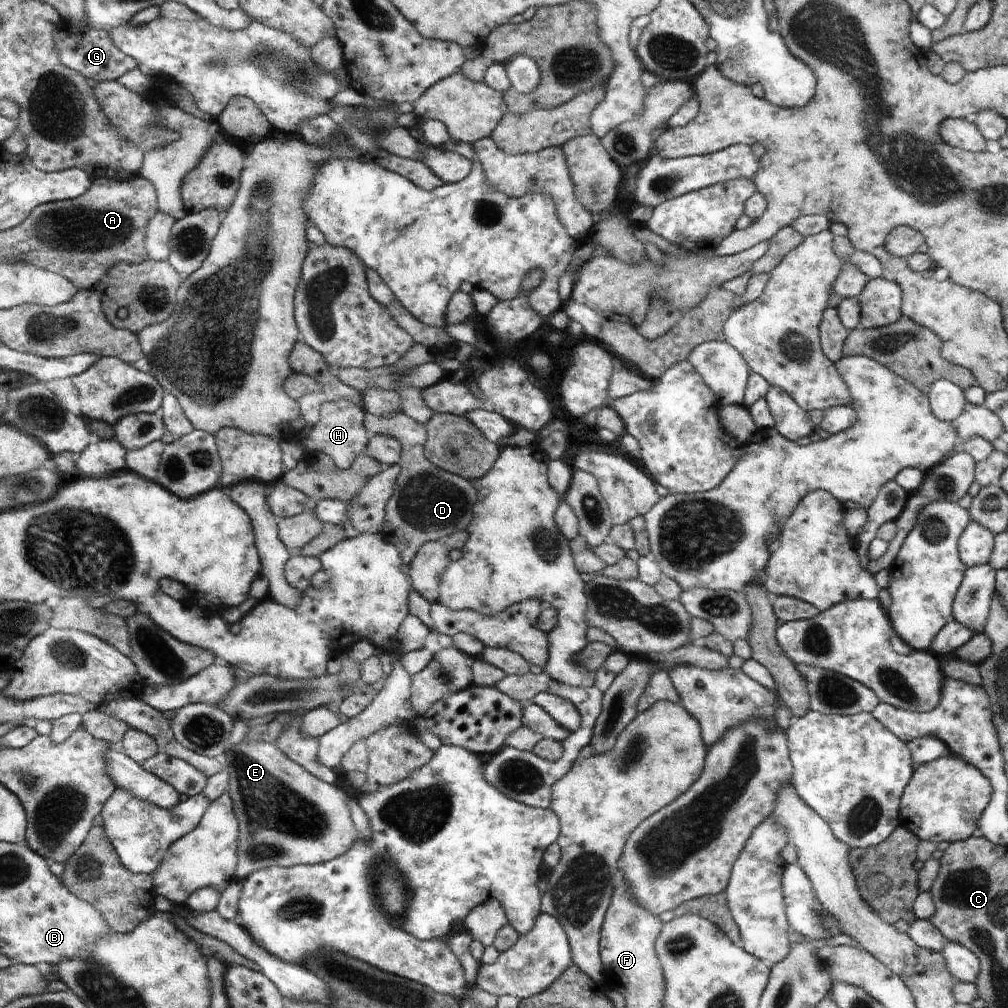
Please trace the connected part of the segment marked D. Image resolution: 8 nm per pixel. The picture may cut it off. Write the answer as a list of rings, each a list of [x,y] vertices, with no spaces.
[[[402,411],[393,417],[379,417],[368,413],[365,418],[368,430],[395,438],[401,444],[402,472],[395,482],[395,490],[387,502],[384,529],[380,534],[394,543],[408,565],[428,541],[440,541],[460,531],[467,531],[475,518],[473,507],[477,490],[468,479],[445,471],[426,458],[427,427],[405,415]]]

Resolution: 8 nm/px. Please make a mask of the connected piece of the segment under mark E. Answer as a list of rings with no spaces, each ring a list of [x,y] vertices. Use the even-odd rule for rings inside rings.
[[[243,740],[230,747],[222,760],[229,774],[227,792],[239,821],[238,878],[244,880],[256,869],[266,867],[323,863],[346,853],[359,839],[346,793],[292,762],[274,742]]]

